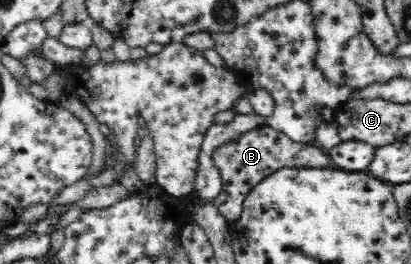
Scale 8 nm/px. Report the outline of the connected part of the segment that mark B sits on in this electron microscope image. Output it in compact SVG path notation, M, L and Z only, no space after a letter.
M264 124L249 132L241 132L235 139L221 144L217 156L213 159L217 171L220 172L222 190L213 200L219 215L229 224L239 221L245 198L263 179L271 176L280 168L333 168L327 151L317 144L301 144L291 140L282 132Z

